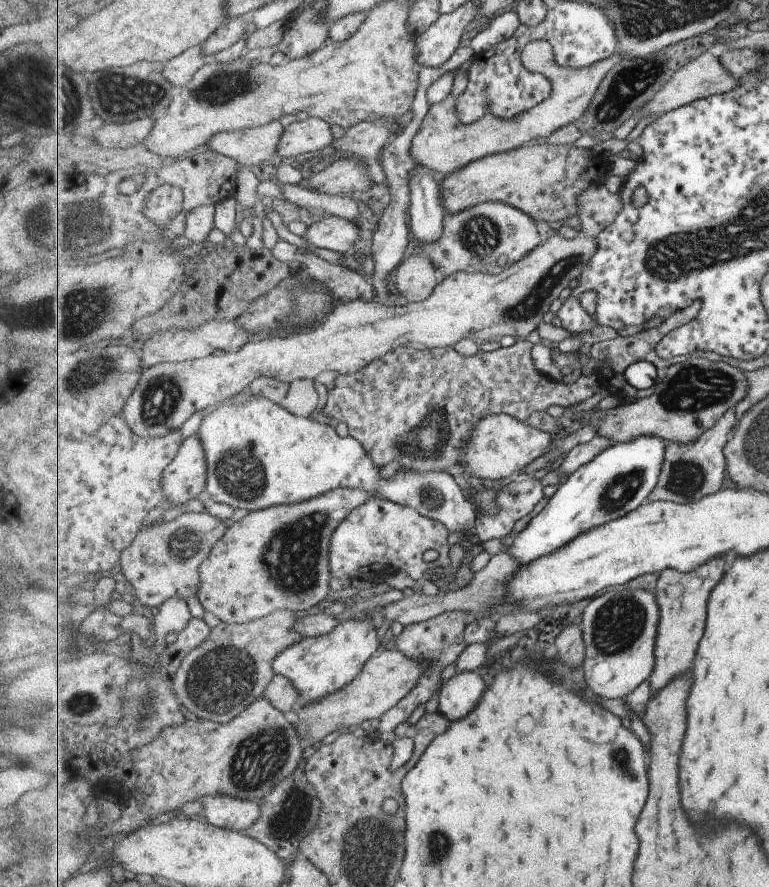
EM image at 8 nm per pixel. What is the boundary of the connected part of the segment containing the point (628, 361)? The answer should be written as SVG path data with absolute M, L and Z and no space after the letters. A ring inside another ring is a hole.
M697 302L689 308L676 312L674 315L671 315L669 319L664 319L657 327L653 327L652 329L639 331L631 336L618 336L608 341L599 341L593 344L591 346L590 356L600 365L600 369L595 376L597 380L599 380L601 386L605 387L612 395L619 399L625 400L626 398L631 398L633 401L638 401L649 398L656 391L657 386L653 385L648 389L634 388L627 382L625 370L627 370L633 362L646 360L655 366L657 370L657 381L661 382L667 376L668 368L676 365L679 360L663 360L663 358L657 356L657 352L655 352L657 344L665 338L665 334L669 334L669 332L673 332L675 328L679 328L679 326L683 326L683 324L695 320L699 314L700 306L701 303Z

